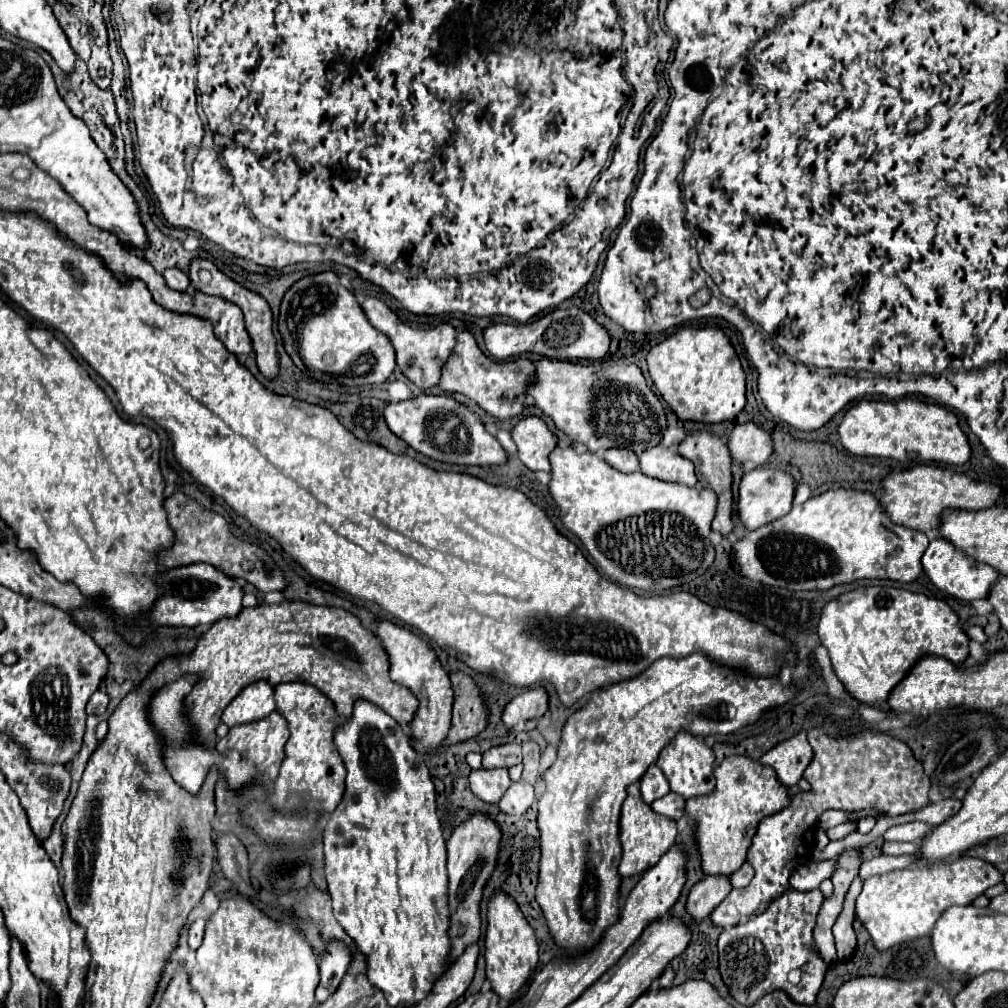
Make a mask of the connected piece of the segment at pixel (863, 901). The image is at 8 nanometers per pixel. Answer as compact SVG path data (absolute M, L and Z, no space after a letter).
M962 856L952 862L938 862L938 864L920 864L914 868L904 868L904 870L894 870L888 874L878 874L870 876L864 880L864 888L856 900L856 916L862 920L864 928L870 932L874 944L878 950L888 950L894 944L916 940L922 936L928 936L936 924L936 920L942 916L942 912L950 906L968 906L972 904L978 896L982 896L990 886L998 884L1004 880L1004 874L992 866L986 860L980 858L970 858Z

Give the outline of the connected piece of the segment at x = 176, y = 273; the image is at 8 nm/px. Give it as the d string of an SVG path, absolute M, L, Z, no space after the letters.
M170 268L162 276L166 280L166 286L172 288L172 290L176 290L176 292L184 292L190 286L190 278L184 272L180 272L178 268Z

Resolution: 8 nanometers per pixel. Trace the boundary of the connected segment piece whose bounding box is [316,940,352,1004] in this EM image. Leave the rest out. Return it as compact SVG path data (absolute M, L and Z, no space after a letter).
M328 942L328 954L320 958L320 984L316 988L318 1004L326 1002L332 992L340 986L348 966L350 966L350 950L342 942Z

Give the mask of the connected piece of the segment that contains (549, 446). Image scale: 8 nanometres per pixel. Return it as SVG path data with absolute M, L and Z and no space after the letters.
M538 416L522 418L512 430L512 440L518 448L518 458L530 470L550 472L548 456L556 448L558 438L554 436L554 432L546 426L542 418Z

